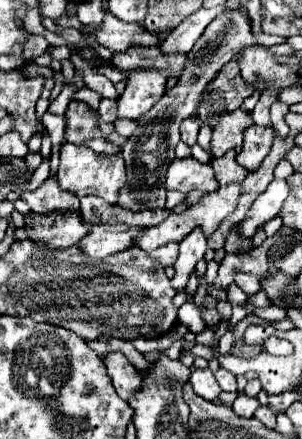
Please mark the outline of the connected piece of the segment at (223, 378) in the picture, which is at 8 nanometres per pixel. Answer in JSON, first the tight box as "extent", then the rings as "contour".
{"extent":[216,368,238,392],"contour":[[[220,368],[220,370],[216,372],[216,380],[218,380],[218,384],[222,386],[222,390],[226,390],[226,392],[236,392],[236,390],[238,390],[238,388],[236,388],[236,376],[234,376],[232,372],[224,370],[224,368]]]}

